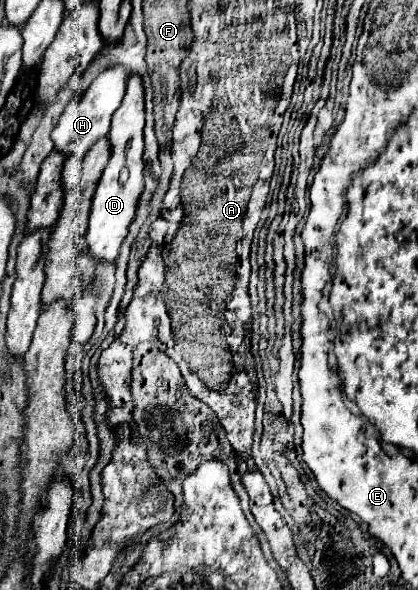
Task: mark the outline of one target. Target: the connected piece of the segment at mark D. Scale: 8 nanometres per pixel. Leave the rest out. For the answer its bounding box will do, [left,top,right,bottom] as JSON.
[86,76,144,264]

